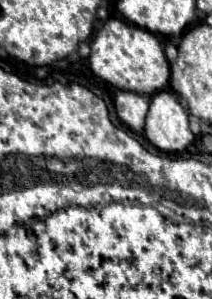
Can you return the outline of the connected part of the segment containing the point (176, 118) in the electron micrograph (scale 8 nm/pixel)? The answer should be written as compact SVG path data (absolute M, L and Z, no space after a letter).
M161 90L152 95L144 133L154 147L176 153L184 151L194 141L194 135L188 125L186 109L180 105L177 95L170 92Z

